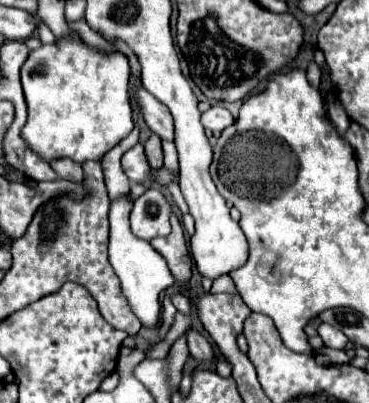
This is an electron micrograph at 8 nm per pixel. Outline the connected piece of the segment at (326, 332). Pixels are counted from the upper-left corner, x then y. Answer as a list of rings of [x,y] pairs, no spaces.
[[[319,325],[319,335],[321,335],[321,339],[323,339],[323,343],[327,345],[327,347],[331,347],[331,349],[345,349],[345,345],[347,345],[347,337],[339,331],[339,329],[333,329],[331,325]]]

